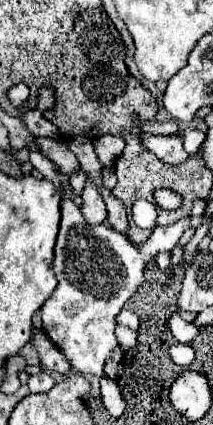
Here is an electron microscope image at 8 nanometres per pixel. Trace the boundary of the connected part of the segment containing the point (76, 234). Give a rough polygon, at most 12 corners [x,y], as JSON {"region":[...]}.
{"region":[[40,151],[30,163],[62,197],[58,287],[44,333],[82,377],[120,351],[116,317],[146,263],[190,217],[142,243],[92,229]]}

